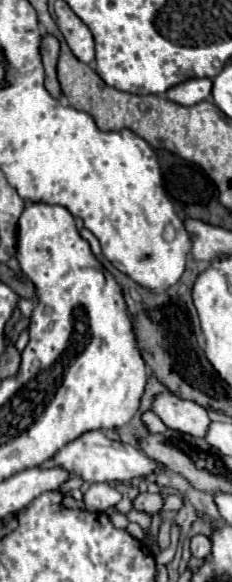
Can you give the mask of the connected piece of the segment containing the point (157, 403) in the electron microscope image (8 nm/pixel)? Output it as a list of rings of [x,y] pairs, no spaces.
[[[169,389],[155,395],[151,409],[169,429],[175,429],[193,437],[205,437],[207,427],[211,423],[207,417],[207,411],[201,405],[197,405],[195,401],[181,399]]]

